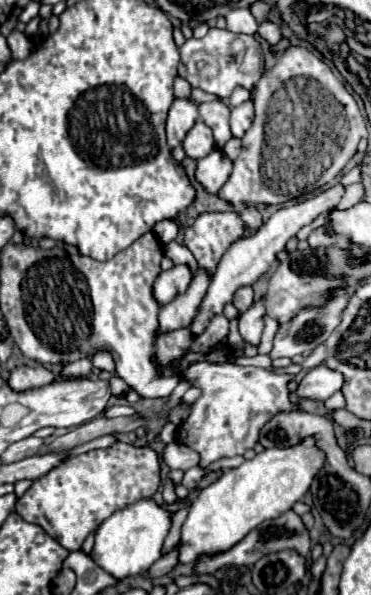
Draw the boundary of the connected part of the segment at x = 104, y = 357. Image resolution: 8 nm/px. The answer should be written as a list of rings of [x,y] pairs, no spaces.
[[[97,352],[97,354],[91,358],[91,362],[93,362],[93,366],[95,366],[97,370],[107,370],[107,372],[113,372],[113,370],[115,370],[115,362],[113,362],[113,358],[111,358],[109,352]]]

